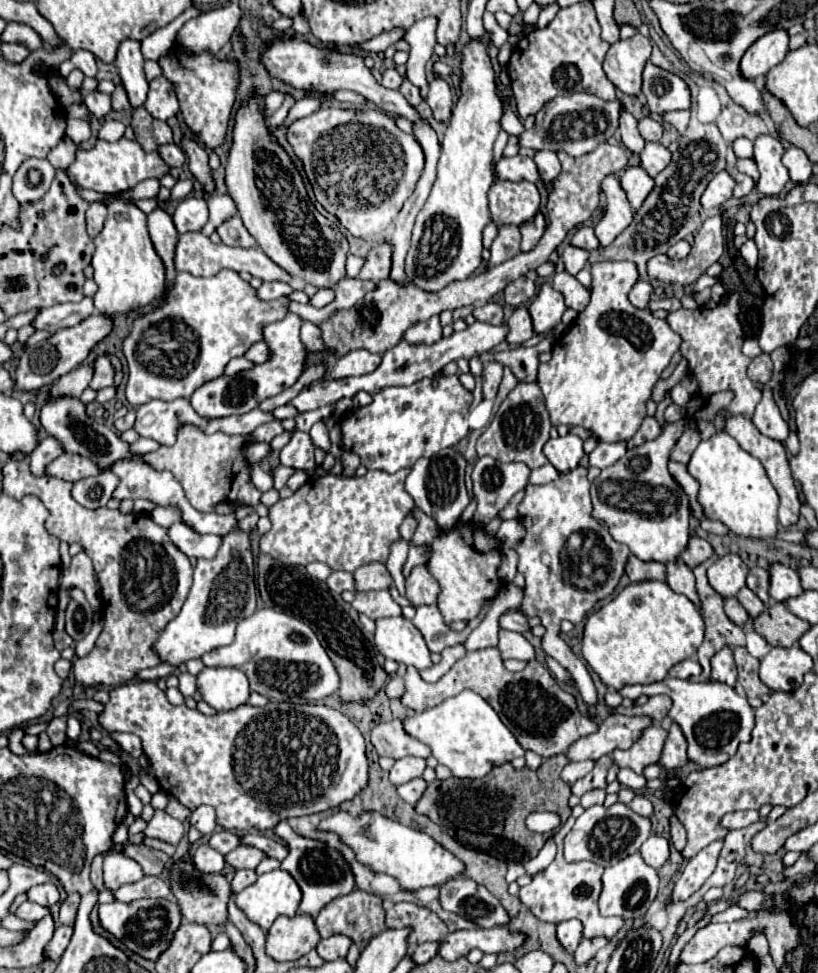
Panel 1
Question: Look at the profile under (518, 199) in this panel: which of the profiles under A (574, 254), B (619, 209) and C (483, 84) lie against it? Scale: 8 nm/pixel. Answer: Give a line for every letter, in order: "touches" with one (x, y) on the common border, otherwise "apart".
A: apart
B: apart
C: touches (487, 200)

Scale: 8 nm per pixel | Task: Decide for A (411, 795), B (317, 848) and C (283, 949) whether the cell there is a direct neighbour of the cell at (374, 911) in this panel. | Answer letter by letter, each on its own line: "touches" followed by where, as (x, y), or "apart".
A: apart
B: touches (333, 900)
C: touches (316, 928)

